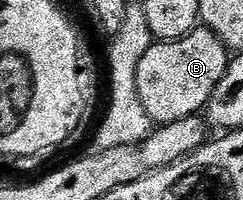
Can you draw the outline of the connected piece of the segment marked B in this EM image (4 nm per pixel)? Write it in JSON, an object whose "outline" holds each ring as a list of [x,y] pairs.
{"outline":[[[205,28],[193,30],[180,40],[155,41],[148,52],[144,52],[144,60],[140,60],[136,72],[140,104],[144,104],[144,112],[148,112],[151,123],[165,124],[201,115],[210,102],[216,84],[220,84],[227,65],[225,44]]]}

